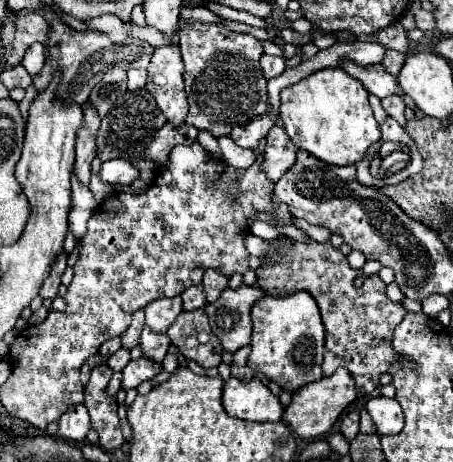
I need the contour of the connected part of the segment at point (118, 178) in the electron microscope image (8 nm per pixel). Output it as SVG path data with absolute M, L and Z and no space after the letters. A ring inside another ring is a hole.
M110 159L110 161L102 163L100 177L106 183L130 185L130 183L134 183L140 177L140 171L134 165L130 165L128 161L124 161L124 159Z

